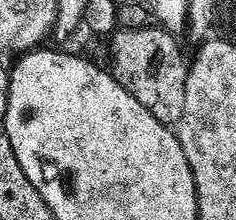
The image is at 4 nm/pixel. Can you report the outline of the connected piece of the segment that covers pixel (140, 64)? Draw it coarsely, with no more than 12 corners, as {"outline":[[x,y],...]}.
{"outline":[[157,24],[111,38],[113,77],[155,120],[180,122],[190,63]]}

